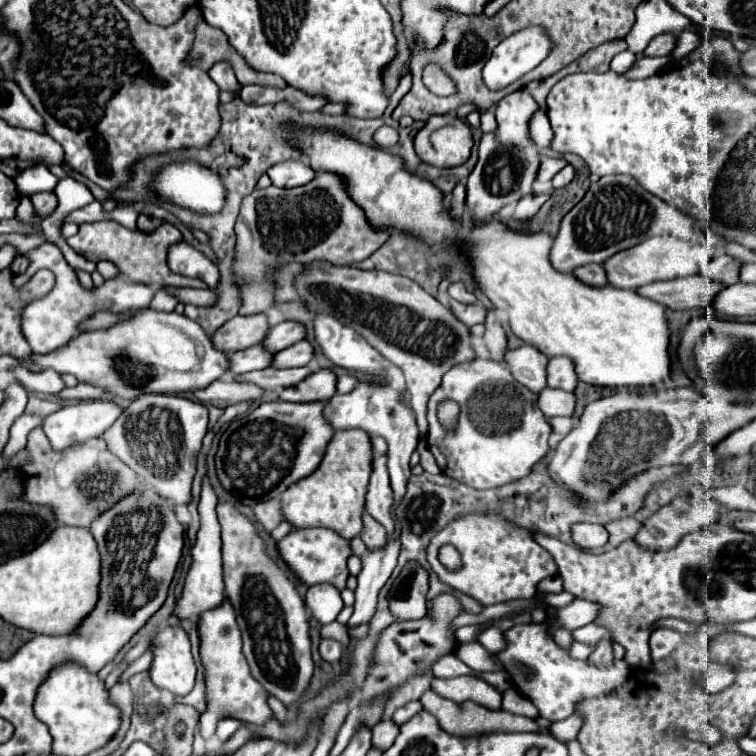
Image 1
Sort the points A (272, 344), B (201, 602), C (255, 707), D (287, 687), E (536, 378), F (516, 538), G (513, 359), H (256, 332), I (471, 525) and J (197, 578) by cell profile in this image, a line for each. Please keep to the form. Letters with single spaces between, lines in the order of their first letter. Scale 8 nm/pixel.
A
B J
C
D
E G
F I
H

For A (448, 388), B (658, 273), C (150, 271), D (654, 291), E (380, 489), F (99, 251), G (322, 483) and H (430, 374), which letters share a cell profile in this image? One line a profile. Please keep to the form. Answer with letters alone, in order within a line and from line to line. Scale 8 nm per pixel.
A
B
C F
D
E
G
H

